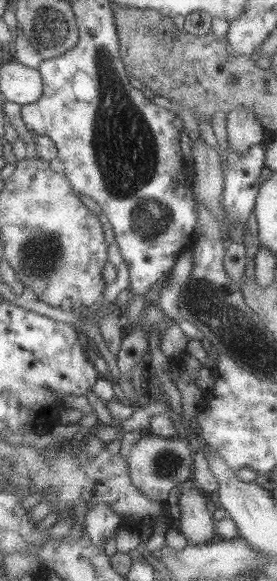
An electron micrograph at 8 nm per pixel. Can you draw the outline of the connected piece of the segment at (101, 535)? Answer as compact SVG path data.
M99 503L95 509L88 511L85 522L85 528L93 537L93 543L99 547L105 547L107 539L122 526L119 515L107 503Z

